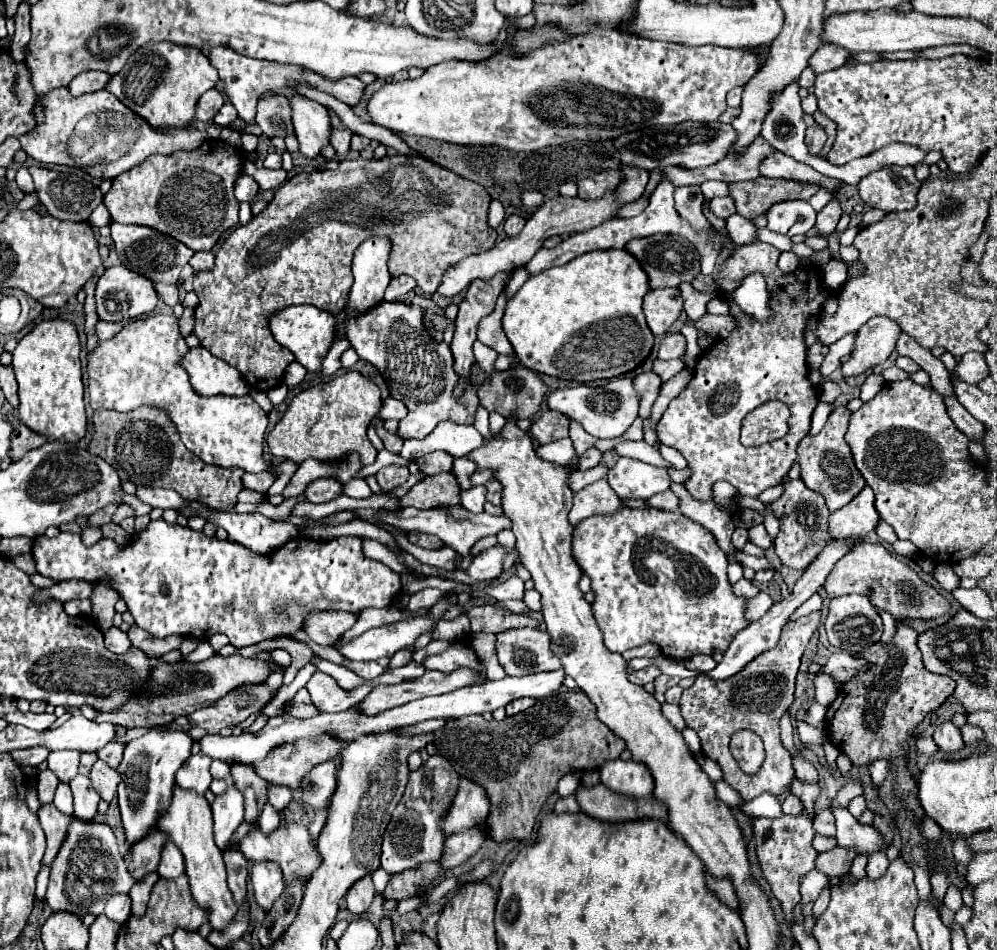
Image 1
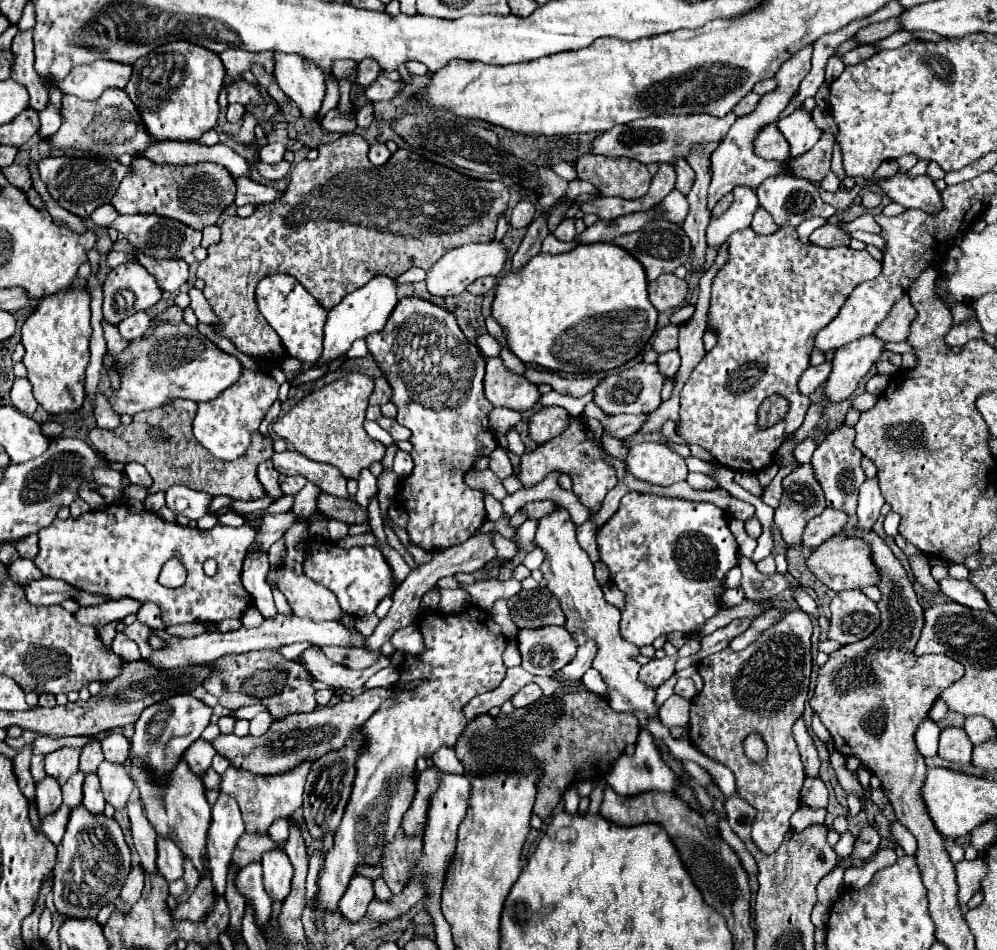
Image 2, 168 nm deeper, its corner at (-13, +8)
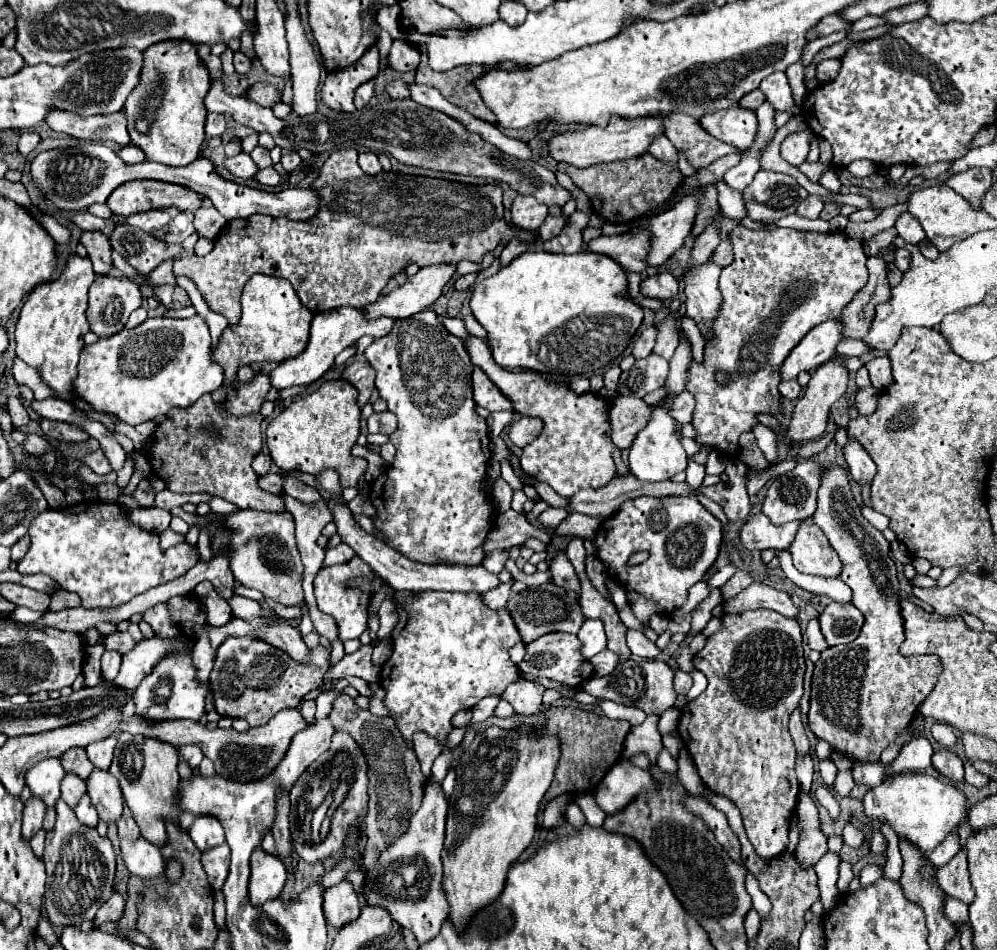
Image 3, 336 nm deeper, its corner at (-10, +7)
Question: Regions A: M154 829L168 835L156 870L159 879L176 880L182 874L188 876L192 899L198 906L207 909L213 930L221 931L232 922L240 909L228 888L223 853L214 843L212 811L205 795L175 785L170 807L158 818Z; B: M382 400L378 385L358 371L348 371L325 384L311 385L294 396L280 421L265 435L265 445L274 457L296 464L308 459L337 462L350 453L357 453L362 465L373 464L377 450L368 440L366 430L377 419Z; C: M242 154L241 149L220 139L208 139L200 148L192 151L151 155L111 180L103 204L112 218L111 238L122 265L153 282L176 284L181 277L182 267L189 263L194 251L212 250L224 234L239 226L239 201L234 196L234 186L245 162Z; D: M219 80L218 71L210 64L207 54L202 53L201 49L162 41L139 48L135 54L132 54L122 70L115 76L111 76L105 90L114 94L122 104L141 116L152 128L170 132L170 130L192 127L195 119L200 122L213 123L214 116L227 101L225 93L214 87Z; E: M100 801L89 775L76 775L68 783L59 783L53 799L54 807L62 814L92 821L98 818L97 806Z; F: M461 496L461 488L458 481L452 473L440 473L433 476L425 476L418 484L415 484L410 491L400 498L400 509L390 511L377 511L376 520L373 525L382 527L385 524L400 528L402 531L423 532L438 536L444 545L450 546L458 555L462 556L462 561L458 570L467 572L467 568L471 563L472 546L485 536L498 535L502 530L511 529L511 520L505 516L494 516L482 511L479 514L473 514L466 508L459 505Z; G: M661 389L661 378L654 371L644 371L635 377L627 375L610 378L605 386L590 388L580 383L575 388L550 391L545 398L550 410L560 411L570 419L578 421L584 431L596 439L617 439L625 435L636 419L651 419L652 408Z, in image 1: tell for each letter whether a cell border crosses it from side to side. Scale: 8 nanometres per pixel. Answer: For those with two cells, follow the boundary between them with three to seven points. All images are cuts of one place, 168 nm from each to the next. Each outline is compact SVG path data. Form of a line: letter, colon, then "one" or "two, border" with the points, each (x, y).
A: two, border (168, 839), (181, 853), (184, 860), (185, 873)
B: one
C: two, border (112, 221), (153, 227), (172, 235), (195, 250)
D: two, border (214, 88), (208, 89), (197, 100), (194, 113), (195, 118)
E: two, border (67, 783), (72, 797), (73, 814)
F: two, border (458, 505), (437, 506), (425, 509), (415, 506), (401, 507)
G: two, border (633, 377), (632, 384), (639, 399), (639, 416)

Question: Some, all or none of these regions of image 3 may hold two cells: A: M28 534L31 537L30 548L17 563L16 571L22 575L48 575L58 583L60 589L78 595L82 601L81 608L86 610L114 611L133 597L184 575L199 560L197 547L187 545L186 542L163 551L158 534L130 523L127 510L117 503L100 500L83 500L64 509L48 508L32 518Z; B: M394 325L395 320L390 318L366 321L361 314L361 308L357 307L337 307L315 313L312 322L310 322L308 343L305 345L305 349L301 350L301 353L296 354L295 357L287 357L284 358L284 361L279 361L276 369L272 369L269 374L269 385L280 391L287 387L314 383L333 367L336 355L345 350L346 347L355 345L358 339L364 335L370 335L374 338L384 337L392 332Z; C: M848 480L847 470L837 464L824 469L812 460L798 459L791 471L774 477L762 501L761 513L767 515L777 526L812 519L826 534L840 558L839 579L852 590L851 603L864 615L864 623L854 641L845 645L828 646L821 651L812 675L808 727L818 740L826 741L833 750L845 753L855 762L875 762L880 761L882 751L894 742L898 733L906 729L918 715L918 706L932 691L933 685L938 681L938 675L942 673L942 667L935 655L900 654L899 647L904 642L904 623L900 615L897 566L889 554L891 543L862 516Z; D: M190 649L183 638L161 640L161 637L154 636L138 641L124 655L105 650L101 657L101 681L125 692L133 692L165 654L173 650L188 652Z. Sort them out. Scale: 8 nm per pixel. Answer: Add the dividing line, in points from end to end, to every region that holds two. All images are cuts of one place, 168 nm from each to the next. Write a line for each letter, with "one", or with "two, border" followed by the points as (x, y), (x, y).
A: one
B: one
C: two, border (824, 469), (816, 493), (816, 508), (812, 518)
D: two, border (122, 655), (120, 657), (119, 671), (111, 683)

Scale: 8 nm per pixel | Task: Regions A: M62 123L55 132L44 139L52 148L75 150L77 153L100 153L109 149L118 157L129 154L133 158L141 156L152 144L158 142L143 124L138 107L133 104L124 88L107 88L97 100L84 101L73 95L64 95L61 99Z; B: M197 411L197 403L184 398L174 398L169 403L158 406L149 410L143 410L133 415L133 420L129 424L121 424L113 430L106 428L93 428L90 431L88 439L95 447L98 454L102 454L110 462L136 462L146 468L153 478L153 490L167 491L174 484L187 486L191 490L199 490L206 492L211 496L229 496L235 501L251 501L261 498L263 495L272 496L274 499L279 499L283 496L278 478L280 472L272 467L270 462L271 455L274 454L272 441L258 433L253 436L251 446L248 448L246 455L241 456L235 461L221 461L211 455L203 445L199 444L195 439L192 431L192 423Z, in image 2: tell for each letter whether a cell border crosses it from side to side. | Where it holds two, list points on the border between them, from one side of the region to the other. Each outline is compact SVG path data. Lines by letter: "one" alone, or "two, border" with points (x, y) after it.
A: one
B: two, border (269, 460), (263, 461), (256, 470), (256, 477), (266, 494)

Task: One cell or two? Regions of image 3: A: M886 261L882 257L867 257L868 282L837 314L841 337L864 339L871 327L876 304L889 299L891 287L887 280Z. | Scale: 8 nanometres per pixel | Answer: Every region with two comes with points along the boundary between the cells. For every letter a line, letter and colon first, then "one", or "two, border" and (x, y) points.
A: one

